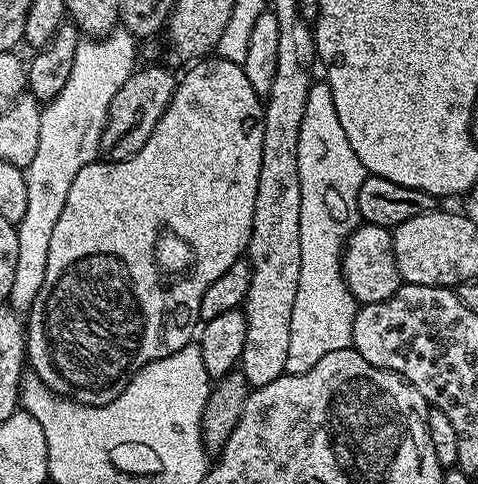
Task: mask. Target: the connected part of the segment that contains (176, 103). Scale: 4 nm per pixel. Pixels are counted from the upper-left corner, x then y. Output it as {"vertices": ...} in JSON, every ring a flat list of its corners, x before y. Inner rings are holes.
{"vertices":[[201,58,190,68,193,69,185,77,177,80,171,102,163,118,159,118,151,138,147,138,143,150,126,160,88,164,75,174,75,182,71,182,71,190,67,190,67,202,63,202,63,214,59,214,59,222,55,222,55,230,51,230,45,277,27,313,25,355,32,375,38,376,57,395,78,400,81,404,109,404,123,394,140,368,194,343,201,320,199,302,203,302,203,293,215,278,219,278,219,274,227,274,236,260,246,255,249,246,255,218,255,194,259,190,259,166,263,162,263,100,251,82,247,82,247,74,240,64,220,58]]}

